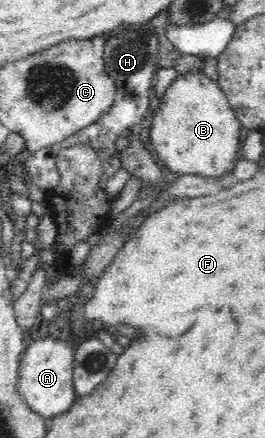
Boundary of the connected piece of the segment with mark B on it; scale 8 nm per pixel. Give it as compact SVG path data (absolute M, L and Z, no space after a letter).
M202 71L185 72L179 75L167 88L164 97L159 102L159 108L153 112L150 127L150 139L155 154L173 174L196 174L203 178L221 178L229 174L237 164L241 148L242 124L231 109L228 98L218 85L218 81L209 78Z

